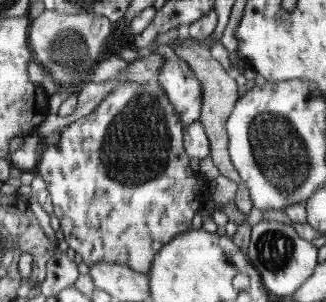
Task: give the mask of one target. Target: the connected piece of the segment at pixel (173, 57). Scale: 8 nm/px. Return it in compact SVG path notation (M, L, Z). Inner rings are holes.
M167 44L157 46L154 54L164 61L157 74L157 82L165 90L169 102L179 115L183 128L200 119L203 92L201 84L188 65Z

